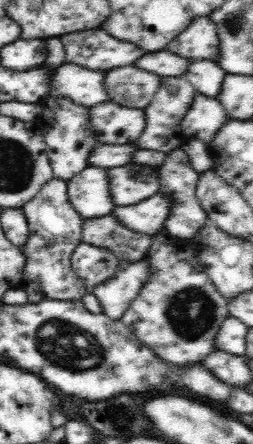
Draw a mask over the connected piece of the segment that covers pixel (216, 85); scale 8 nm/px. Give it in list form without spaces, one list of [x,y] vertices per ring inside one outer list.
[[[191,58],[184,77],[195,87],[196,92],[217,99],[225,74],[217,62]]]

